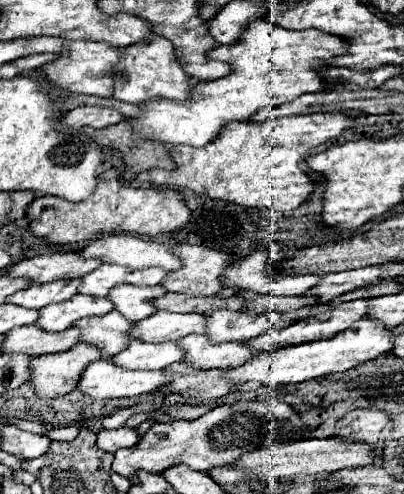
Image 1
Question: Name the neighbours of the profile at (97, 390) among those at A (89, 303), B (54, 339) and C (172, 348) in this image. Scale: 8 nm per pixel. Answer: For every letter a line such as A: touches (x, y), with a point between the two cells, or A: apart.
A: apart
B: apart
C: touches (135, 369)

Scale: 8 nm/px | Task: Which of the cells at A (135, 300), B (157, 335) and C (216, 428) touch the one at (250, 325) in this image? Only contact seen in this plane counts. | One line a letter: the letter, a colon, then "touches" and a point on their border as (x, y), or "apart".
A: apart
B: touches (206, 323)
C: apart

